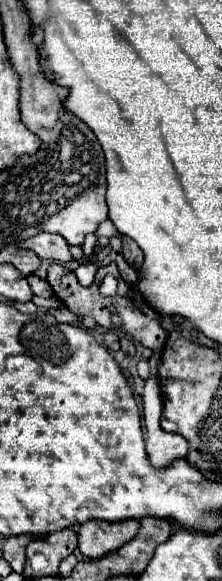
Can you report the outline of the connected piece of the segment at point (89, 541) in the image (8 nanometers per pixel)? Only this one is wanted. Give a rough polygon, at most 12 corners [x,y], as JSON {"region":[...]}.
{"region":[[137,519],[87,521],[79,551],[97,559],[129,543]]}

